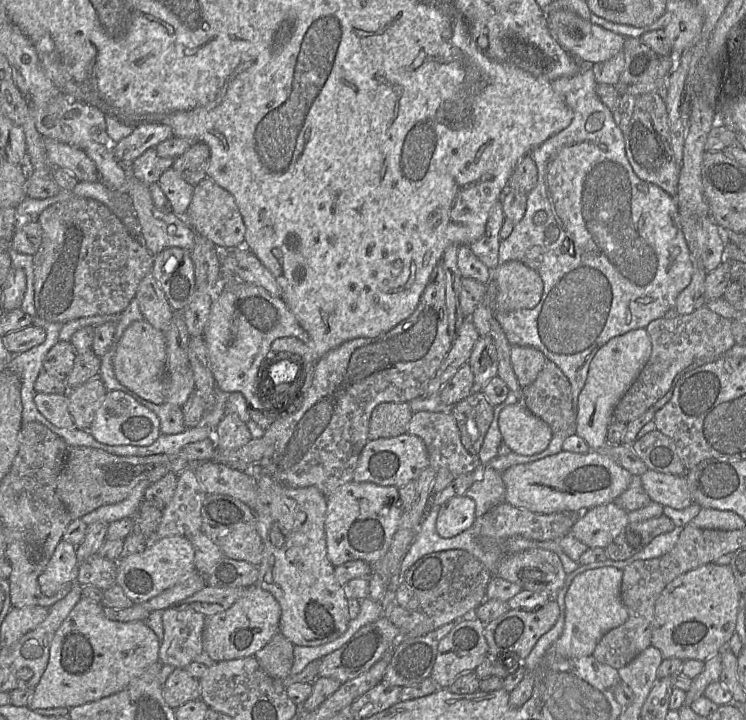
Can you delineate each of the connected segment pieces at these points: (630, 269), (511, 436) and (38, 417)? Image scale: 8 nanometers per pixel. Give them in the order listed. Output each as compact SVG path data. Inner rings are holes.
M582 63L582 69L576 75L561 77L550 82L553 90L562 97L571 109L572 120L566 128L550 136L530 153L537 167L537 183L527 194L527 204L523 218L515 224L511 234L502 240L499 246L499 264L513 260L521 261L526 251L533 246L542 248L543 262L536 270L543 281L541 300L532 309L510 312L495 311L494 313L495 320L499 323L511 346L533 347L541 351L547 360L553 362L562 370L571 384L575 416L577 413L578 397L585 385L589 365L596 352L610 339L631 330L646 329L650 322L664 318L664 315L675 305L678 295L691 282L693 273L689 249L681 229L676 200L659 186L641 180L633 171L625 152L623 130L615 123L612 111L601 102L596 94L595 88L597 83L591 69L592 65ZM537 211L544 211L547 215L546 221L542 224L535 224L533 222L533 216Z
M517 402L505 407L499 415L502 441L512 452L533 455L544 451L553 433L550 426Z
M34 317L31 326L43 328L46 331L45 340L30 350L14 354L7 370L14 371L21 379L22 424L34 421L49 426L49 421L36 407L34 384L43 369L46 354L59 341L59 332L63 324Z

